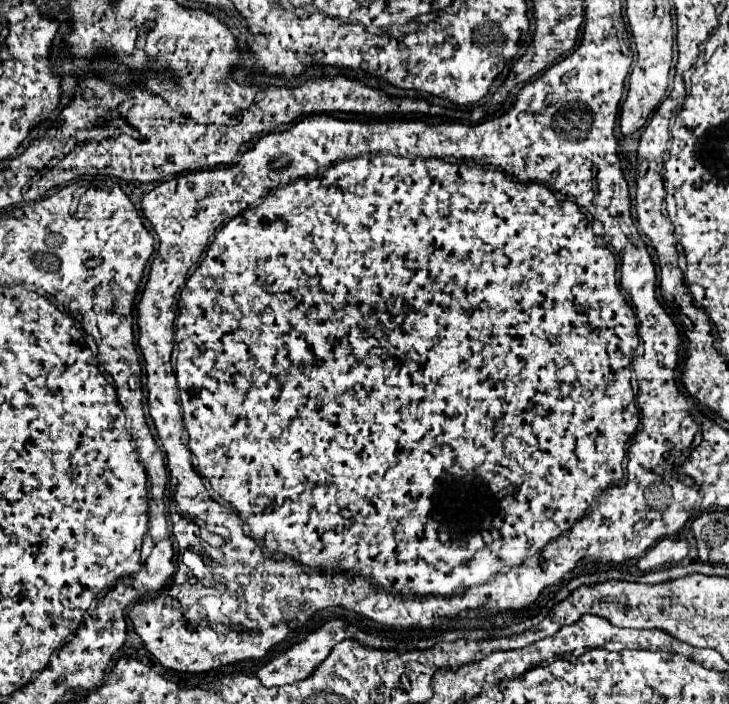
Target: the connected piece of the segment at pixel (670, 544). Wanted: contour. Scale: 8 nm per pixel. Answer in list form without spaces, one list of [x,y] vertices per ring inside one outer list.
[[[663,539],[659,541],[655,547],[651,547],[637,563],[637,567],[641,571],[651,571],[663,565],[671,565],[671,563],[679,563],[681,559],[685,559],[689,553],[689,543],[683,539]]]

